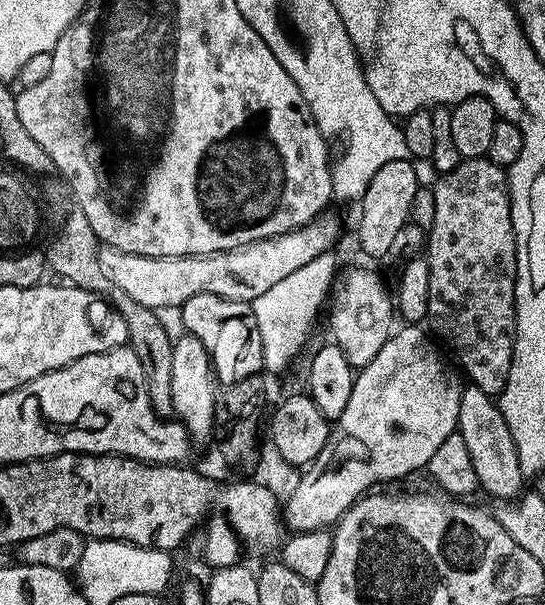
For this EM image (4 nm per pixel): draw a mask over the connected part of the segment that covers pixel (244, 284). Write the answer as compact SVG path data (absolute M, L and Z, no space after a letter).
M326 210L302 228L282 236L263 238L247 246L235 246L231 250L202 256L140 256L104 245L99 248L101 271L120 295L154 310L180 309L187 298L195 298L195 294L251 302L299 267L333 248L337 238L337 220L331 213Z

